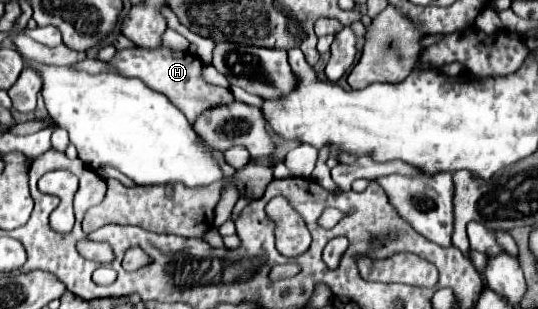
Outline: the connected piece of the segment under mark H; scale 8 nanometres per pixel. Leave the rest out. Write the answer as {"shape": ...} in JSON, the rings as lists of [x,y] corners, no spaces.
{"shape":[[[127,48],[127,50],[117,50],[115,58],[109,64],[119,74],[127,78],[139,78],[151,90],[165,94],[187,116],[191,124],[195,124],[197,116],[201,116],[205,110],[215,106],[225,106],[235,100],[229,90],[219,86],[209,86],[203,82],[201,62],[189,52],[173,52],[167,48]]]}

